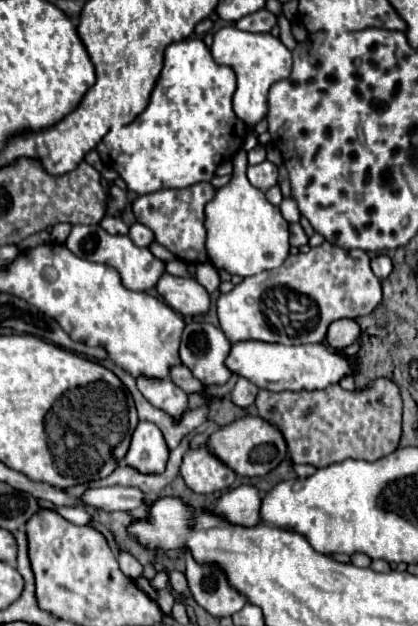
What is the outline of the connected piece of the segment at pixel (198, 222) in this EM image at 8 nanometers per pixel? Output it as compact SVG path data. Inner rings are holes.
M196 183L186 189L162 189L134 199L132 213L136 215L136 221L150 227L156 241L170 249L178 259L184 263L204 263L208 261L204 251L204 207L214 193L216 189L210 183Z

